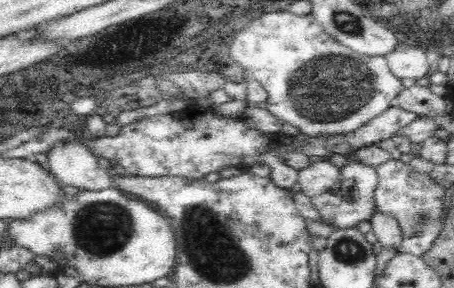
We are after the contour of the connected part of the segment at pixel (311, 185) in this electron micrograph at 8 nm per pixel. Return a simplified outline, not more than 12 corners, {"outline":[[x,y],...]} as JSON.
{"outline":[[314,159],[298,171],[301,193],[312,199],[338,181],[338,165]]}

